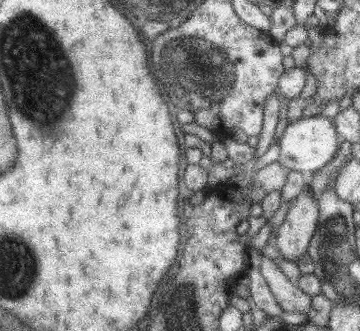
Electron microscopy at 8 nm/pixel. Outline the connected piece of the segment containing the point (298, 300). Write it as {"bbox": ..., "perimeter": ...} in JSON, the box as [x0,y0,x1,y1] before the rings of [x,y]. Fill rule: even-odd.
{"bbox":[259,254,312,315],"perimeter":[[[261,254],[259,273],[268,285],[276,304],[284,313],[302,313],[308,315],[312,297],[302,292],[296,285],[286,278],[278,266]]]}

